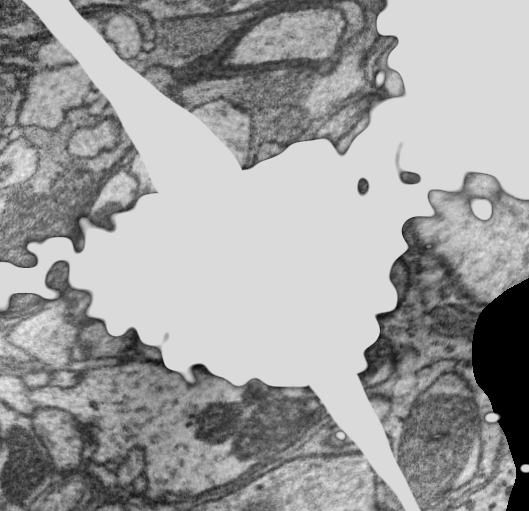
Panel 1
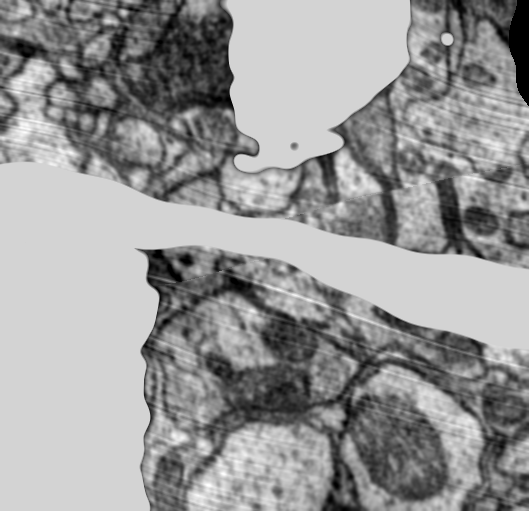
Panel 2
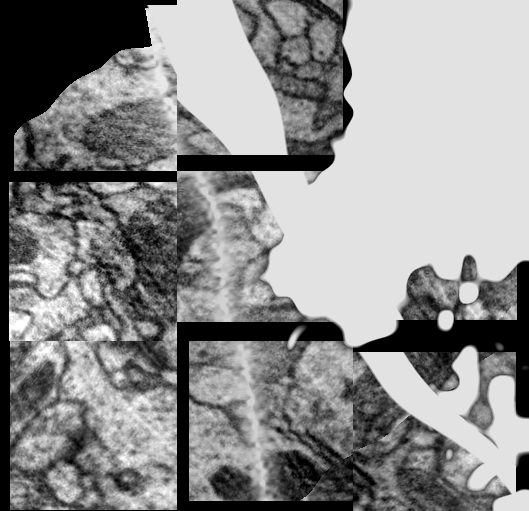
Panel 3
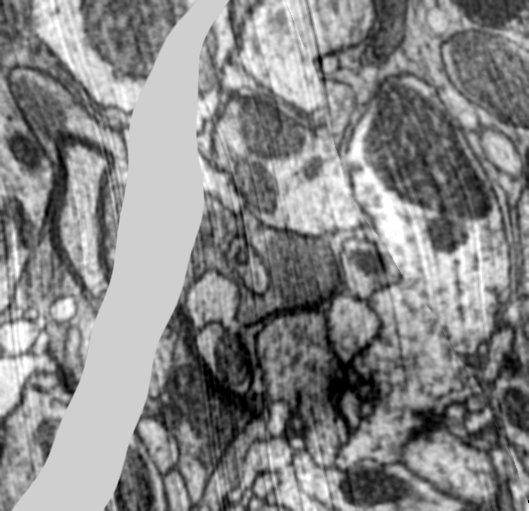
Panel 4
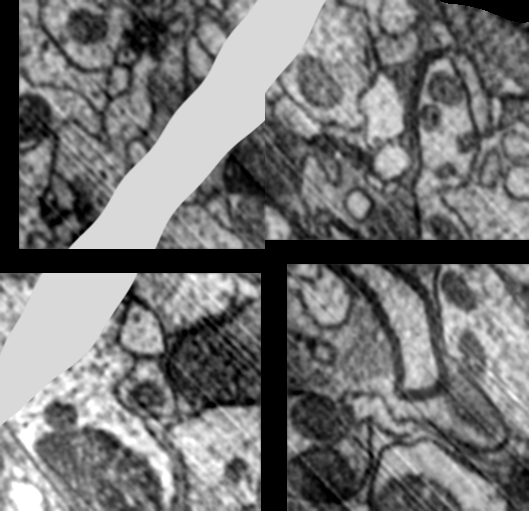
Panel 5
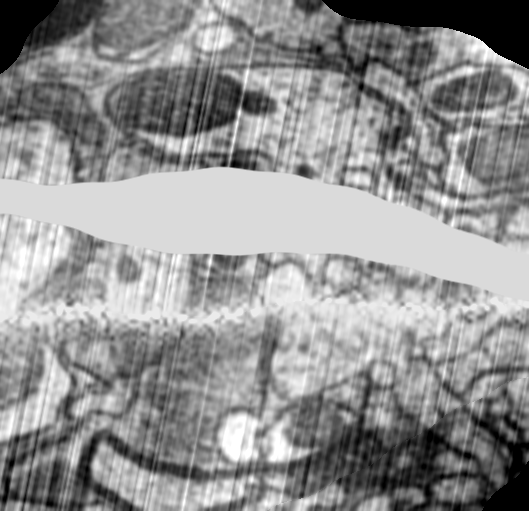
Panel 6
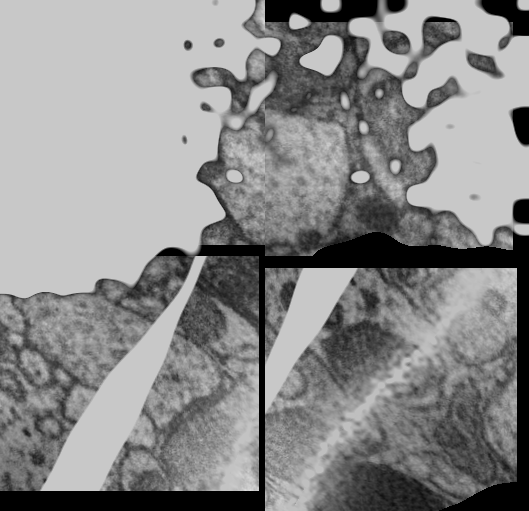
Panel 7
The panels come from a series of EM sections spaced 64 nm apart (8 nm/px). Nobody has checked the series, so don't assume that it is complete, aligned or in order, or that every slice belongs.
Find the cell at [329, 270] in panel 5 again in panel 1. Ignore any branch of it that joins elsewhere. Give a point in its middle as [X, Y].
[224, 128]

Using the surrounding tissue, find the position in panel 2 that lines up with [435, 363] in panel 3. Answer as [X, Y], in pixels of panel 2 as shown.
[288, 406]

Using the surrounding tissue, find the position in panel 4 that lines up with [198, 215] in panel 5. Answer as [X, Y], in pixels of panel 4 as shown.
[277, 389]

